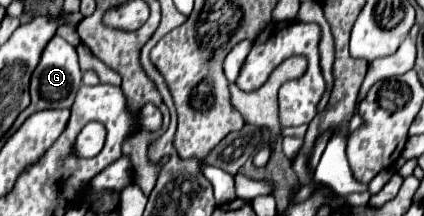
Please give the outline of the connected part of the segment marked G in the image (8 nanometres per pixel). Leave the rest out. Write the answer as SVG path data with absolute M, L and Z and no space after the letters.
M54 36L46 44L38 66L32 72L32 78L30 78L30 106L24 112L20 112L22 116L18 116L18 124L22 124L30 116L30 112L38 112L40 108L70 108L72 100L76 96L76 88L80 88L80 84L82 84L80 80L82 80L82 70L80 70L80 64L78 64L76 48L70 46L64 38Z

